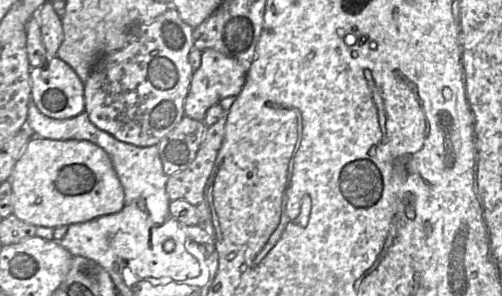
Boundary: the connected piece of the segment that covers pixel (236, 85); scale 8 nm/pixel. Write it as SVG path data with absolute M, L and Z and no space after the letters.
M204 49L201 56L201 64L194 71L190 82L188 94L184 101L184 113L186 116L203 121L206 111L213 105L229 96L238 96L247 76L247 65L228 57L214 49Z

